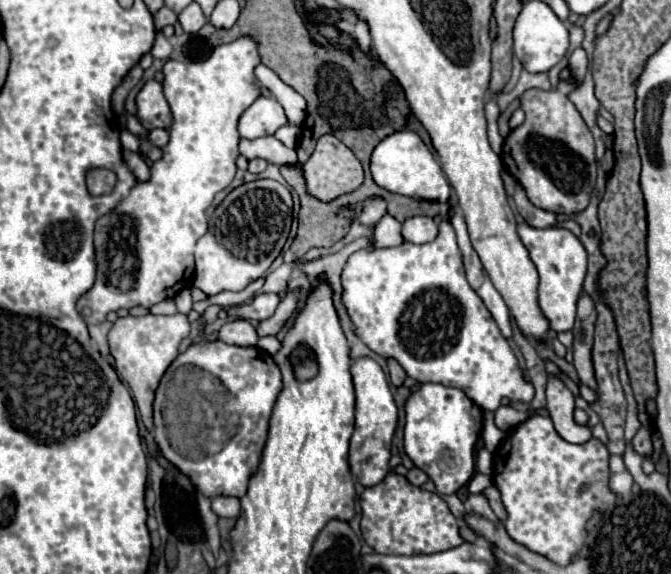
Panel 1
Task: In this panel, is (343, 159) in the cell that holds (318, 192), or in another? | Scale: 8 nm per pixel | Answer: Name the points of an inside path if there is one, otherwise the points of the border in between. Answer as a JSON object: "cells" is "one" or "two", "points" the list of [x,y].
{"cells":"one","points":[[330,179]]}

